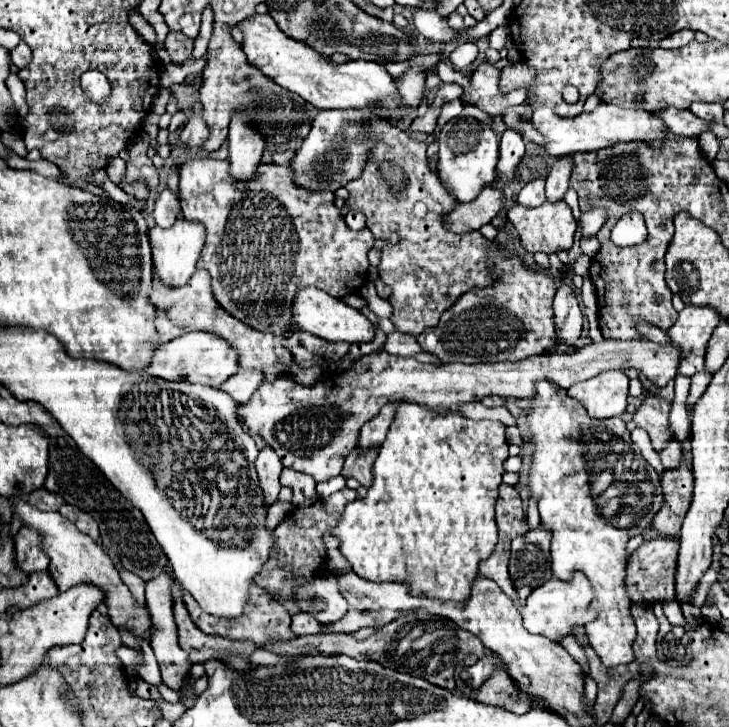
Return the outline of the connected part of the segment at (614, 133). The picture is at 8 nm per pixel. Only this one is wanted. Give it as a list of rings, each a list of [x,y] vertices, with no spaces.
[[[598,103],[592,113],[580,113],[576,117],[558,117],[550,107],[534,109],[534,127],[544,135],[544,149],[552,157],[562,157],[578,151],[596,151],[610,147],[618,141],[660,141],[666,135],[664,123],[648,111],[642,109],[622,109],[612,103]]]

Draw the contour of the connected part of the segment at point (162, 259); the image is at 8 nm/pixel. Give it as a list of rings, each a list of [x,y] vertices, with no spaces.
[[[184,217],[178,219],[172,227],[162,229],[162,227],[154,227],[150,229],[150,245],[152,245],[152,259],[154,259],[154,267],[158,277],[170,285],[170,287],[178,287],[184,285],[190,275],[196,271],[196,263],[200,259],[200,253],[204,249],[206,243],[206,233],[204,233],[204,225],[198,221],[186,221]]]

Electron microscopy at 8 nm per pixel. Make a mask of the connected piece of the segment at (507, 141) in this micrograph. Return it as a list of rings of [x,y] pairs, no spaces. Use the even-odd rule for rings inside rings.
[[[506,127],[500,139],[500,161],[498,161],[498,177],[504,181],[510,181],[514,177],[514,169],[520,163],[524,155],[524,141],[522,133]]]

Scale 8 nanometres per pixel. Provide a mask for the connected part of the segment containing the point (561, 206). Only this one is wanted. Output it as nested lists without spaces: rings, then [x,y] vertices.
[[[544,201],[544,205],[540,205],[540,207],[524,207],[524,205],[514,203],[508,209],[506,217],[516,227],[522,245],[530,253],[536,253],[536,251],[556,253],[558,249],[570,249],[572,247],[572,241],[574,241],[576,227],[578,227],[578,223],[576,223],[576,219],[572,215],[572,209],[568,207],[566,201],[556,201],[556,203]]]

